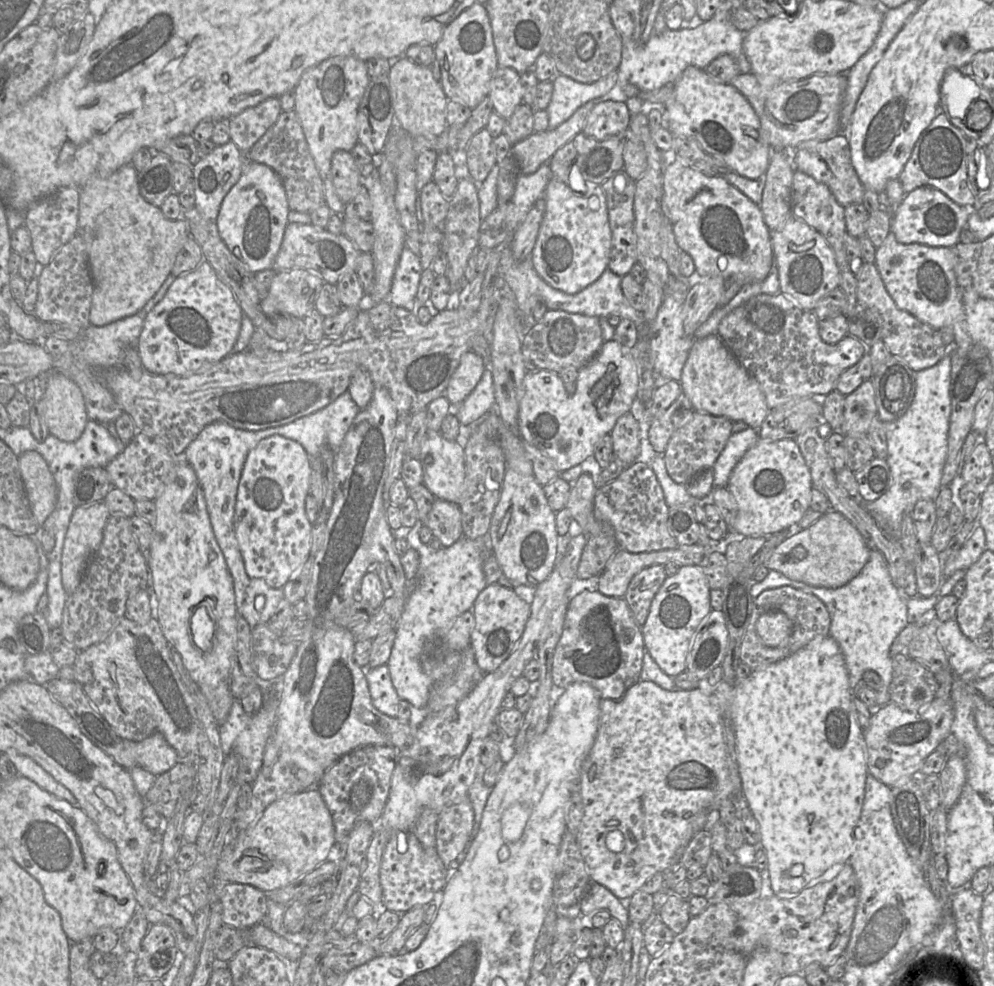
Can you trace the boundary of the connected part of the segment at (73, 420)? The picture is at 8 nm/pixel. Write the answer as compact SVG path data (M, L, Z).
M52 371L41 401L50 434L65 442L74 442L82 435L89 417L83 394L72 379Z

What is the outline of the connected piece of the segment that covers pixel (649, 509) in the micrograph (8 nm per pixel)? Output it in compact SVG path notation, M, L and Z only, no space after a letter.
M635 461L618 478L600 484L594 499L595 517L614 530L621 549L631 553L652 552L678 547L668 528L669 506L662 487L649 464Z

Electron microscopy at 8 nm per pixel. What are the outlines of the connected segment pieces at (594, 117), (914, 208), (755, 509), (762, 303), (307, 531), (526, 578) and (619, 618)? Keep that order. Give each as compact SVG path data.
M607 100L590 111L582 132L596 140L626 137L630 121L631 114L626 102Z
M918 187L904 195L901 203L892 208L891 232L902 244L918 243L931 247L953 247L967 227L970 208L961 206L940 190Z
M759 438L733 469L727 489L738 505L734 532L744 536L767 536L798 525L805 512L810 509L813 485L810 470L795 439L774 441Z
M781 292L759 294L727 314L719 324L718 335L756 378L768 408L773 409L793 398L828 395L835 390L840 375L868 352L868 348L851 335L835 344L824 342L818 322L812 311L801 308Z
M282 435L262 439L247 454L237 490L234 530L246 573L252 578L263 579L270 587L283 588L310 557L312 523L305 511L305 501L310 489L311 470L310 457L304 447Z
M526 457L506 463L503 488L491 519L489 534L497 561L513 583L535 588L557 564L556 512L550 507L543 486L535 478L532 464Z
M585 589L569 601L563 631L553 655L553 685L557 691L561 691L572 683L583 681L589 683L601 699L618 699L640 680L645 650L642 629L636 623L625 598Z

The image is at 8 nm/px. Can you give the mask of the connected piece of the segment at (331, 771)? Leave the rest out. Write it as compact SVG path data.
M363 746L340 757L325 771L317 788L331 813L335 827L333 854L338 846L346 843L349 833L357 823L379 823L389 798L396 754L397 750L390 746Z

